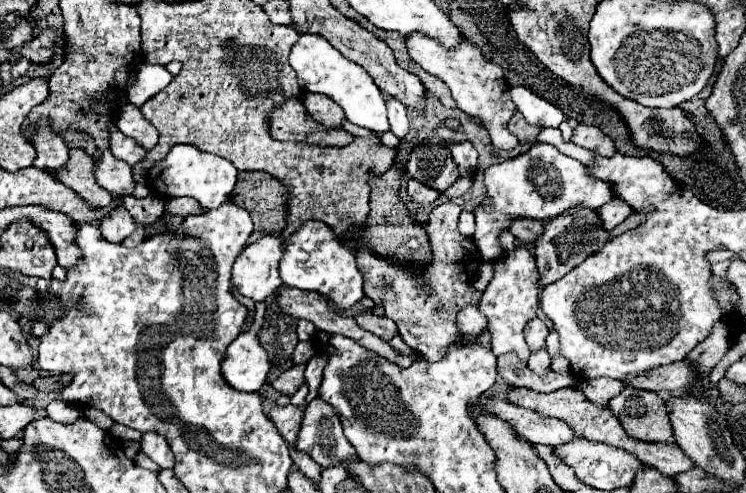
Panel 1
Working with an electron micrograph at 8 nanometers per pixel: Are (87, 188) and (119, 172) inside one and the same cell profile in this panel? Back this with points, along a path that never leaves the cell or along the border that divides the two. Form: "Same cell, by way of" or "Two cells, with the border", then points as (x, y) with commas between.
Two cells, with the border (96, 156), (96, 165), (94, 172), (95, 181), (101, 187), (103, 187), (104, 190), (109, 191), (109, 193), (112, 193), (115, 197)

